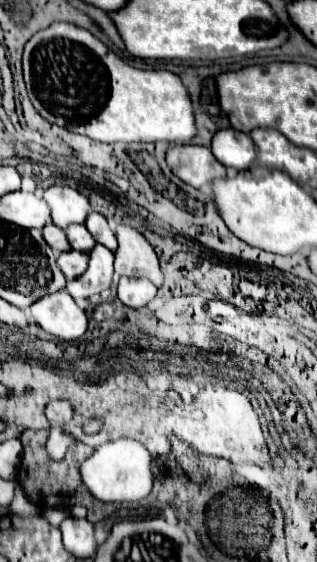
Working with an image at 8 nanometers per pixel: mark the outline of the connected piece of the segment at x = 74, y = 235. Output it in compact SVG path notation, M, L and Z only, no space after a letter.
M77 224L77 226L69 226L65 230L67 234L67 240L71 244L73 250L79 250L79 252L89 252L93 246L95 246L95 240L93 236L89 234L89 230L85 228L85 224Z

